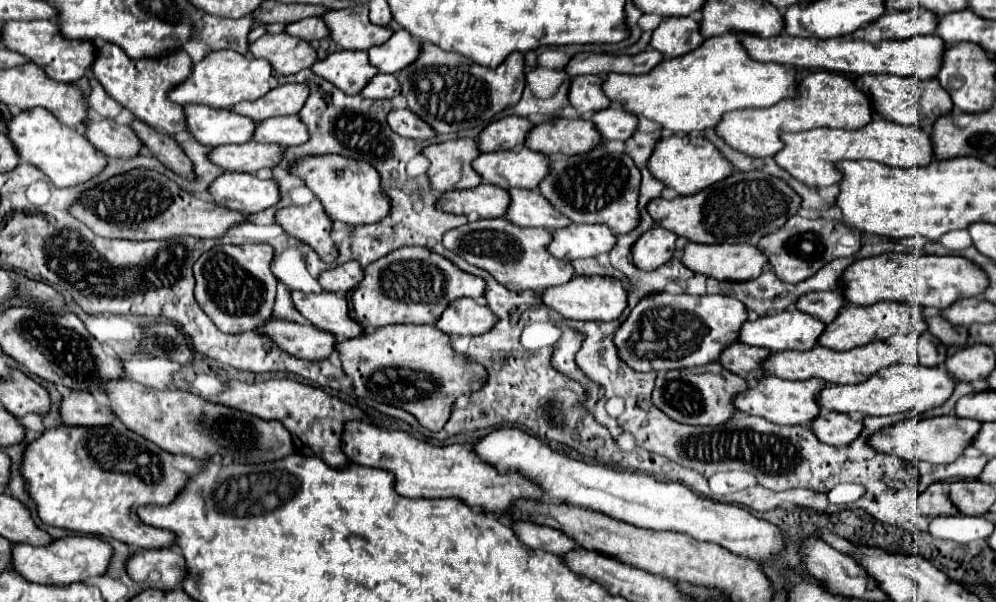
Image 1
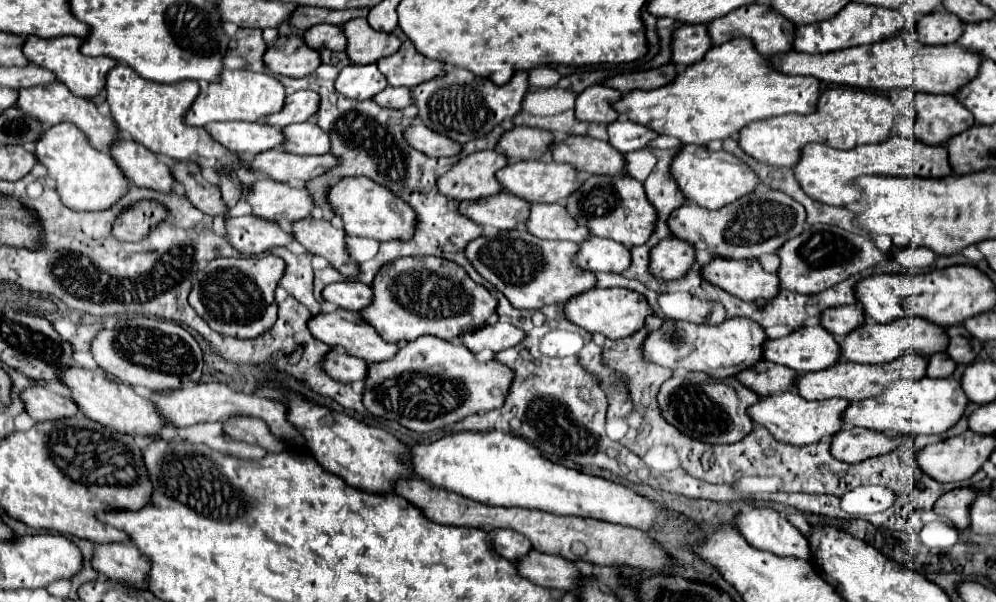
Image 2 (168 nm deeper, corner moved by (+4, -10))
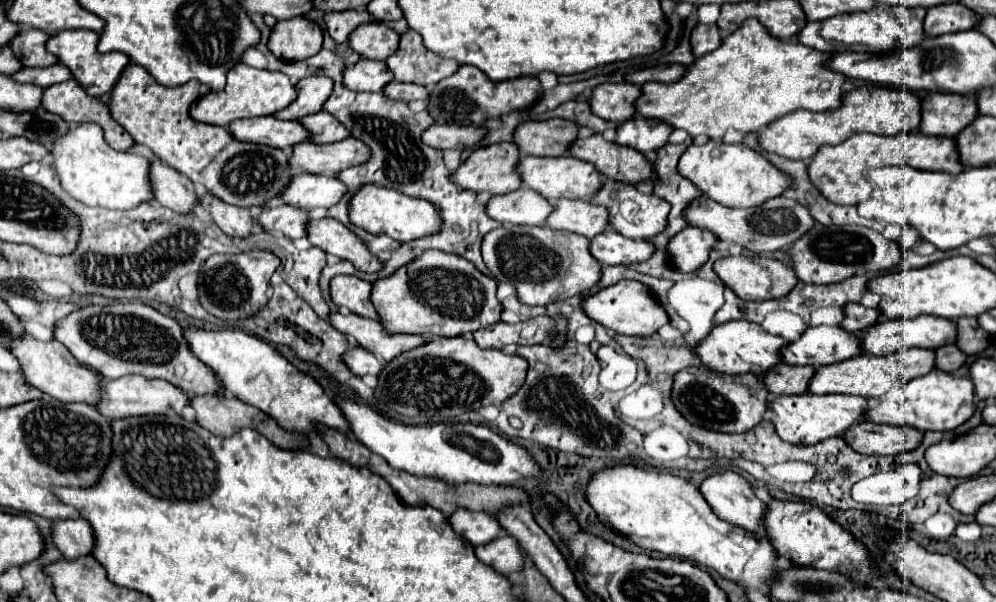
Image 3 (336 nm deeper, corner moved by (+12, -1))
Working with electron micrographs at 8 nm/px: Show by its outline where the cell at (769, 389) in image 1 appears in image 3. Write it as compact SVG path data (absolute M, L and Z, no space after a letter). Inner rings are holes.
M847 394L781 396L781 398L773 398L769 402L769 408L775 412L773 424L777 428L777 434L785 442L799 444L799 446L811 446L811 444L823 442L827 438L843 436L847 428L851 428L853 424L863 420L863 416L867 412L867 398L847 396Z

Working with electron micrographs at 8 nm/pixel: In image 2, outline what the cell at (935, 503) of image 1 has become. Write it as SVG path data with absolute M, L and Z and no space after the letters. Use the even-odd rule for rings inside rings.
M959 487L953 491L943 493L937 503L933 505L933 513L939 517L949 519L957 529L969 527L969 505L975 499L977 491L971 487Z

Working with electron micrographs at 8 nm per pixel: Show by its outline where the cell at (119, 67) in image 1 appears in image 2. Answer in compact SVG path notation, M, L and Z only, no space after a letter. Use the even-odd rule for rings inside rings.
M117 63L105 77L105 91L107 91L107 103L111 107L111 117L115 119L117 127L123 133L129 133L133 141L145 145L149 151L161 153L177 161L205 161L199 163L201 167L211 167L211 169L227 167L231 173L235 171L233 165L227 165L223 161L225 149L219 143L215 143L205 129L191 127L183 121L185 111L199 95L197 81L183 81L169 85L151 83L141 75L135 75L135 71L131 71L125 63Z

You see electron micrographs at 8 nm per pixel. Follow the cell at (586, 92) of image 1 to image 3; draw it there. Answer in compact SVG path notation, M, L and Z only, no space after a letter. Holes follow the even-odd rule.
M601 84L589 100L593 112L603 120L625 122L635 114L635 100L641 96L641 86L635 84Z

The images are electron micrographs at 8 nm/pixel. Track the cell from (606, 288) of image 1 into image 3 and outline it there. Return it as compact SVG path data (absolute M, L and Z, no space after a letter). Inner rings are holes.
M621 280L609 288L599 290L595 296L585 298L583 308L591 320L599 322L607 330L613 330L615 334L627 334L627 336L651 336L663 324L669 322L665 308L661 308L653 292L645 284L635 280Z

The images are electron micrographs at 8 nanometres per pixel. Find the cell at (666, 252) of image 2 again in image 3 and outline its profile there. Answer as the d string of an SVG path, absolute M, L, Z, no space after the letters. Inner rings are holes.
M687 228L669 242L669 254L681 272L695 272L707 260L719 238L705 228Z

